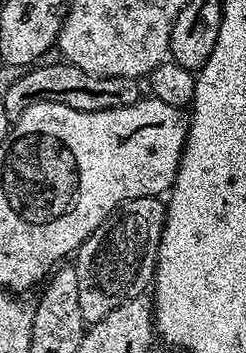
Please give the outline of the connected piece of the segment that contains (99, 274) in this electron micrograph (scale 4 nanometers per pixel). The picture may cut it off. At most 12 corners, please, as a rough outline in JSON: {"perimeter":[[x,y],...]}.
{"perimeter":[[125,201],[73,256],[81,317],[155,278],[167,208]]}

